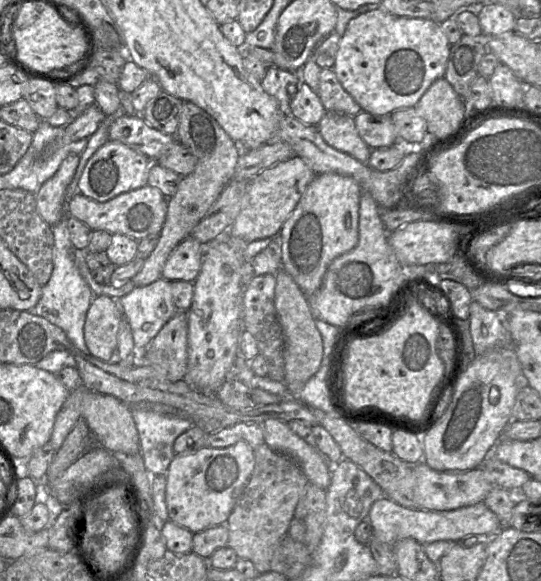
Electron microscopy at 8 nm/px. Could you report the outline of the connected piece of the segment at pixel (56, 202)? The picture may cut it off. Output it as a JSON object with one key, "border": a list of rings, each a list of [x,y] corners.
{"border":[[[70,154],[58,171],[47,180],[36,194],[36,207],[40,217],[51,227],[65,216],[65,192],[79,165],[79,155]]]}

